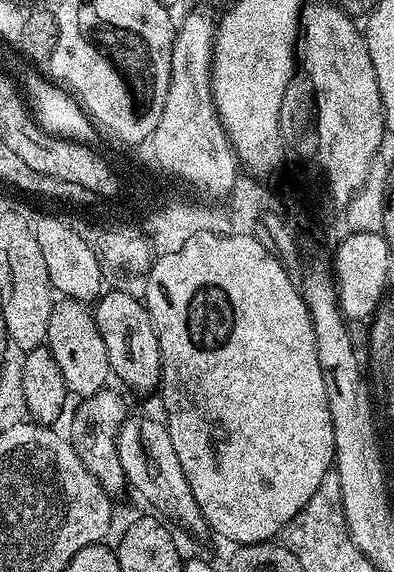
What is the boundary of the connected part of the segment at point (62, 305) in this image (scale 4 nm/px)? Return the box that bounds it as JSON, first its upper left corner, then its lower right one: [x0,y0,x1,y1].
[45,297,112,397]

